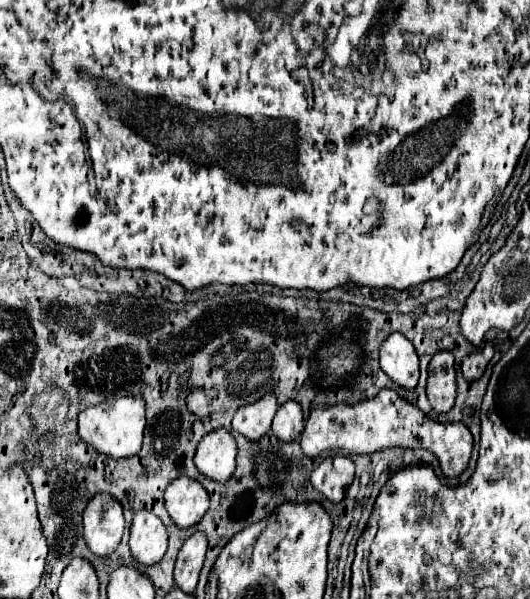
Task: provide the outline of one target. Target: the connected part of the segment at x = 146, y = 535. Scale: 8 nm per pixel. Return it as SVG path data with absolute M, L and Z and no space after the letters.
M137 512L129 530L131 554L145 566L157 564L167 550L167 530L153 512Z

